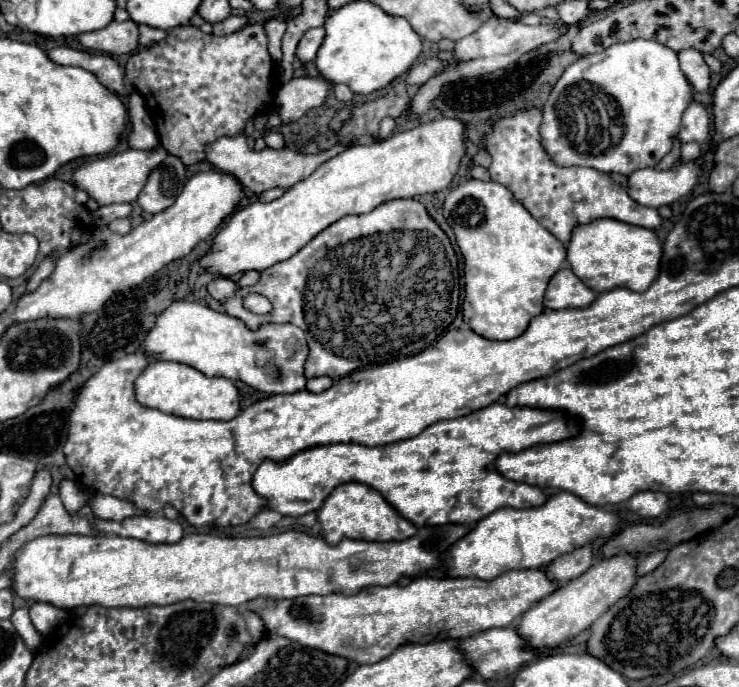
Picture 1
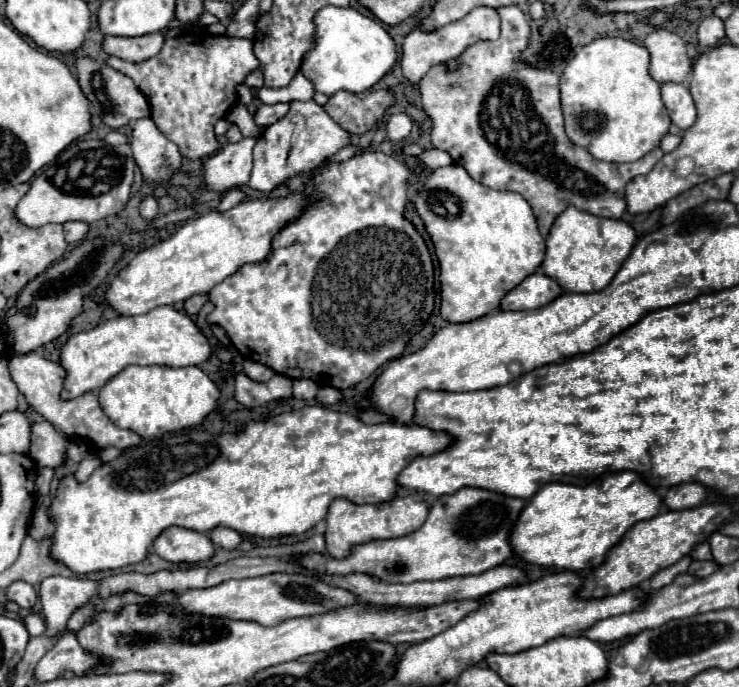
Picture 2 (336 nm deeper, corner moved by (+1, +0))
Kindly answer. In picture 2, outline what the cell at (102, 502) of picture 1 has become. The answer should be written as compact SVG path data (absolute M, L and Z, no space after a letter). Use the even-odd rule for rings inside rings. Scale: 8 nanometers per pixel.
M216 526L216 528L212 528L212 530L208 532L208 536L210 536L210 540L212 540L216 546L228 548L228 550L236 548L236 546L242 542L242 536L240 536L238 532L234 532L232 528L226 528L226 526Z

